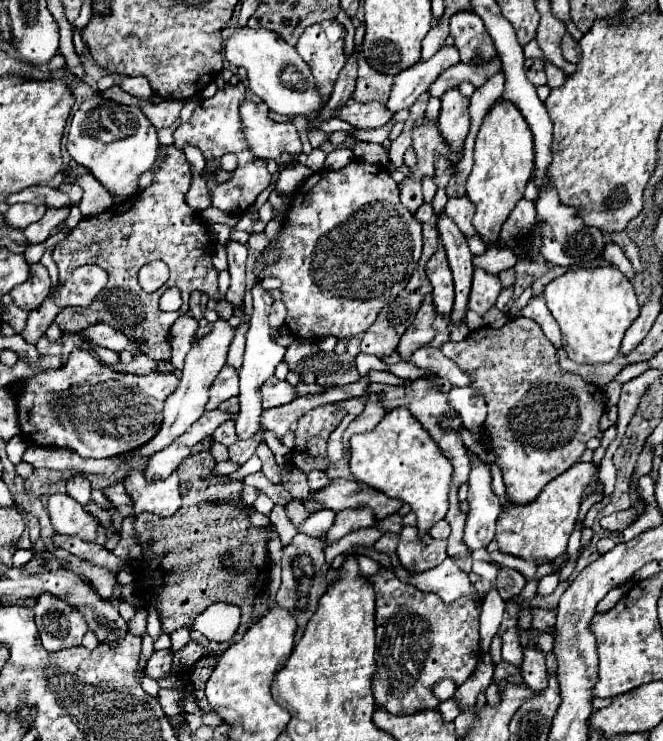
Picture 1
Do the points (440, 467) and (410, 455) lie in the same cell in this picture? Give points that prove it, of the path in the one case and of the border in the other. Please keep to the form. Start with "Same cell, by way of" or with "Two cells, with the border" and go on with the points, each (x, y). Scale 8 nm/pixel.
Same cell, by way of (425, 466)

